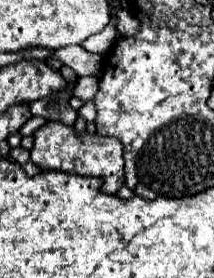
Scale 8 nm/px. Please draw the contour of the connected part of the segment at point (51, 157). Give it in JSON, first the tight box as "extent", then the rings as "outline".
{"extent":[31,123,125,195],"outline":[[[45,123],[35,131],[35,145],[31,149],[31,159],[41,169],[55,169],[55,171],[67,171],[83,177],[101,177],[103,191],[115,195],[119,187],[125,183],[123,175],[123,145],[119,139],[109,135],[97,135],[97,133],[77,133],[75,127],[63,125],[63,123]]]}

